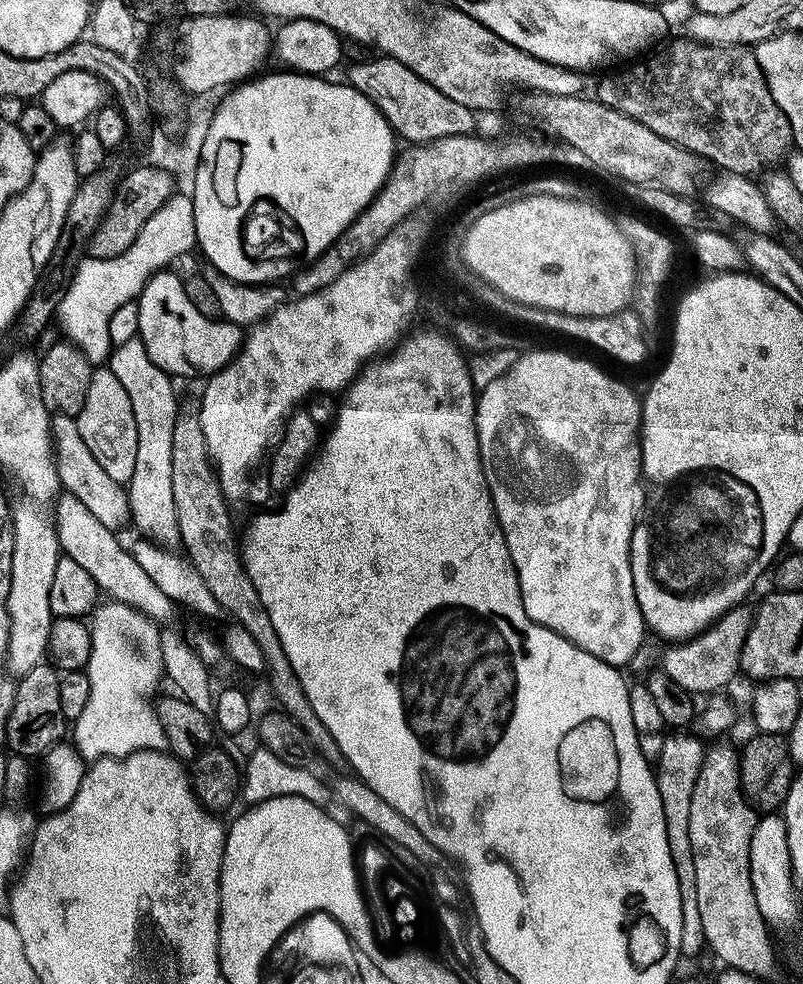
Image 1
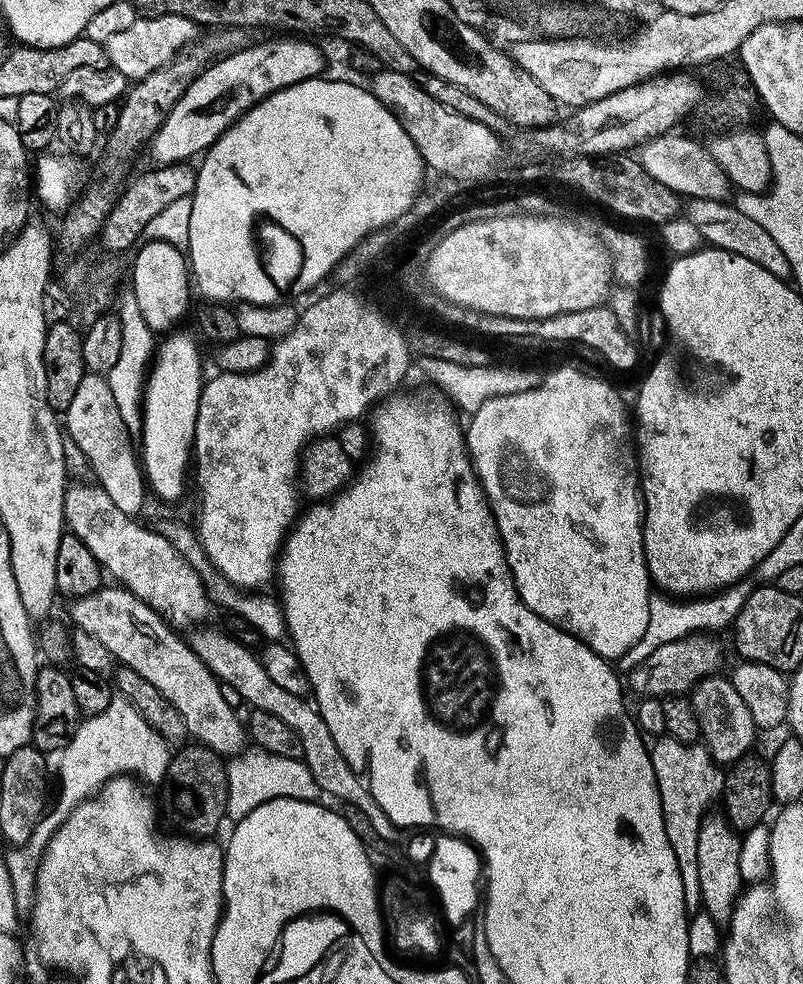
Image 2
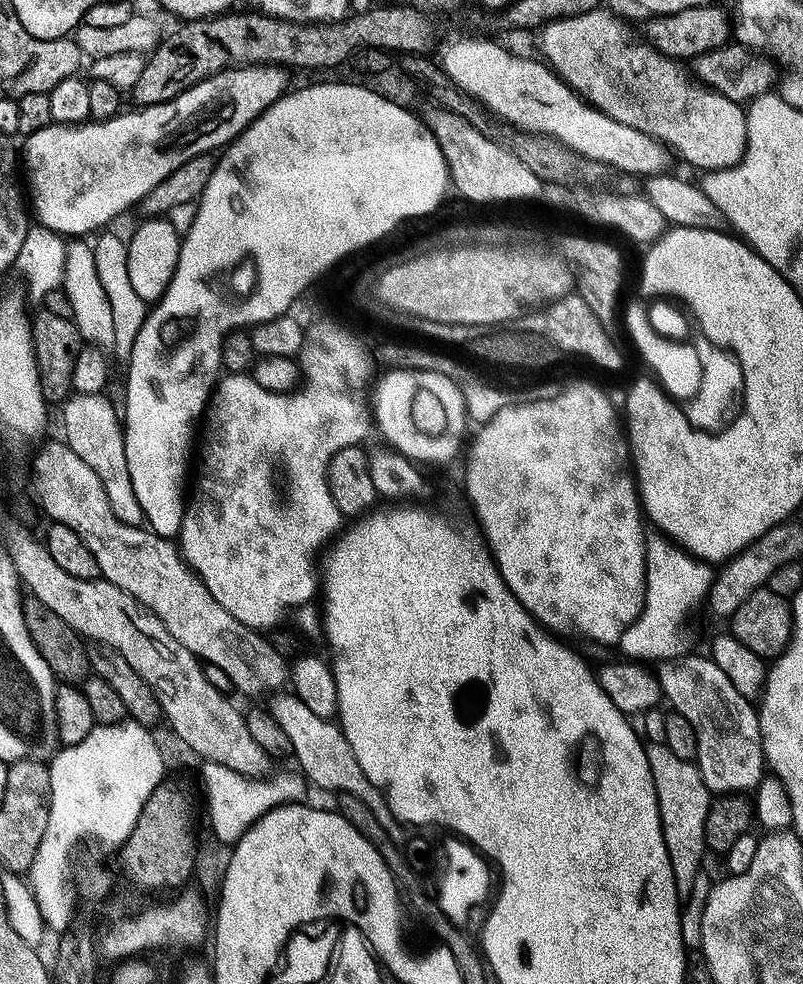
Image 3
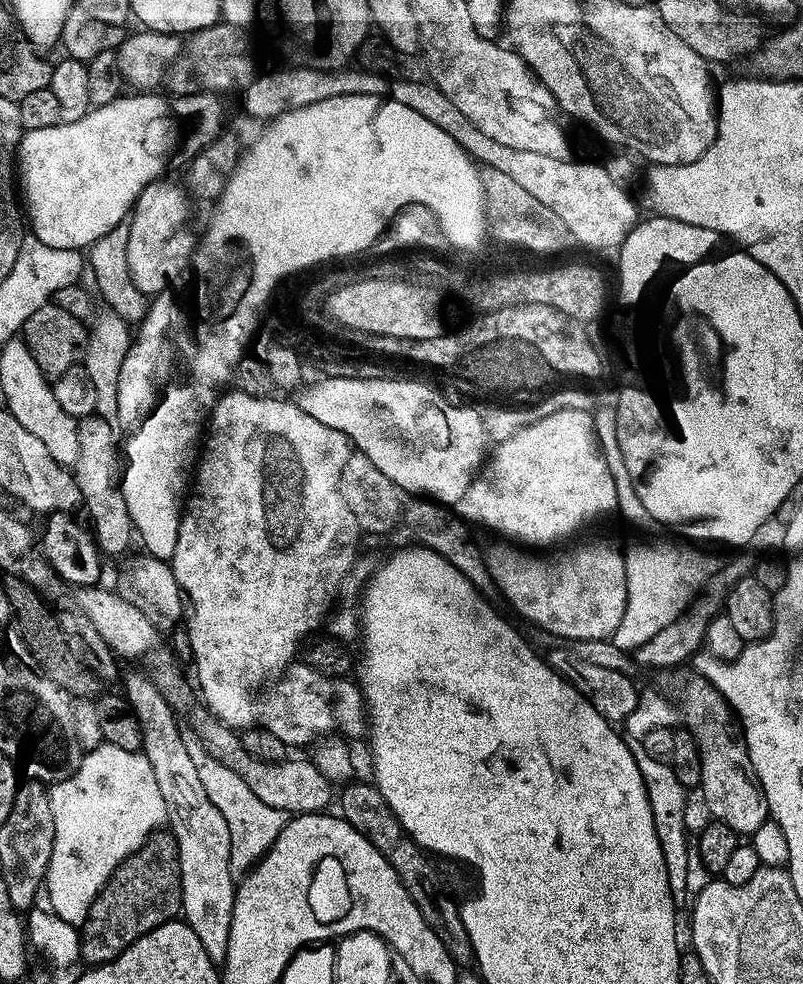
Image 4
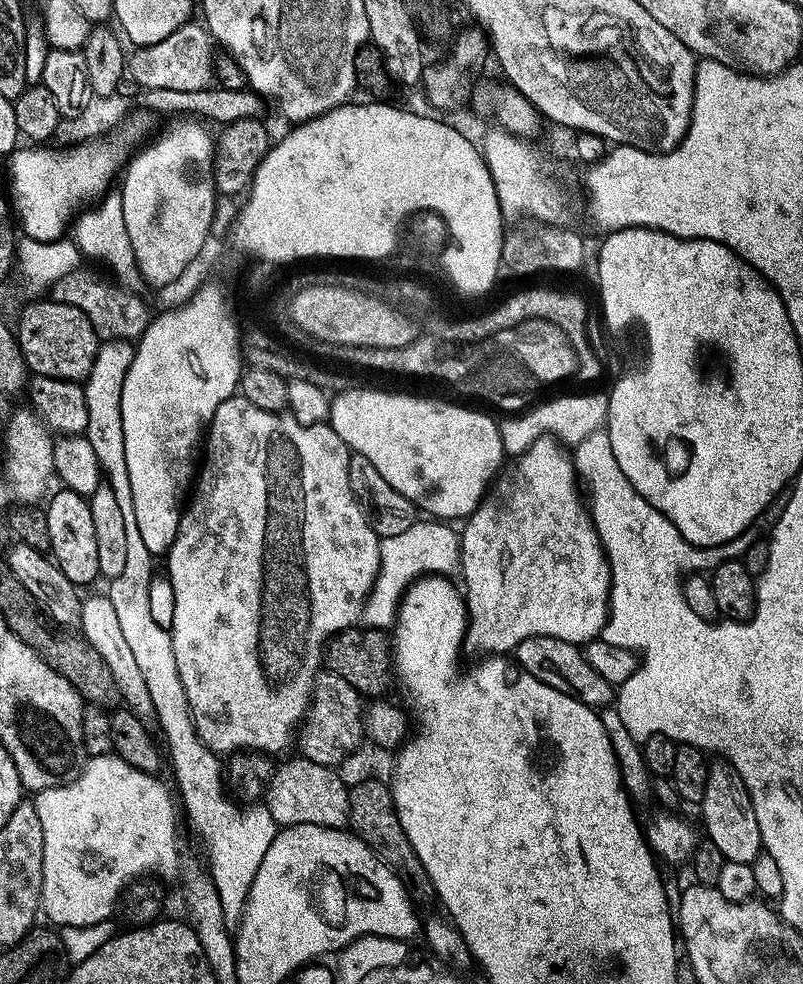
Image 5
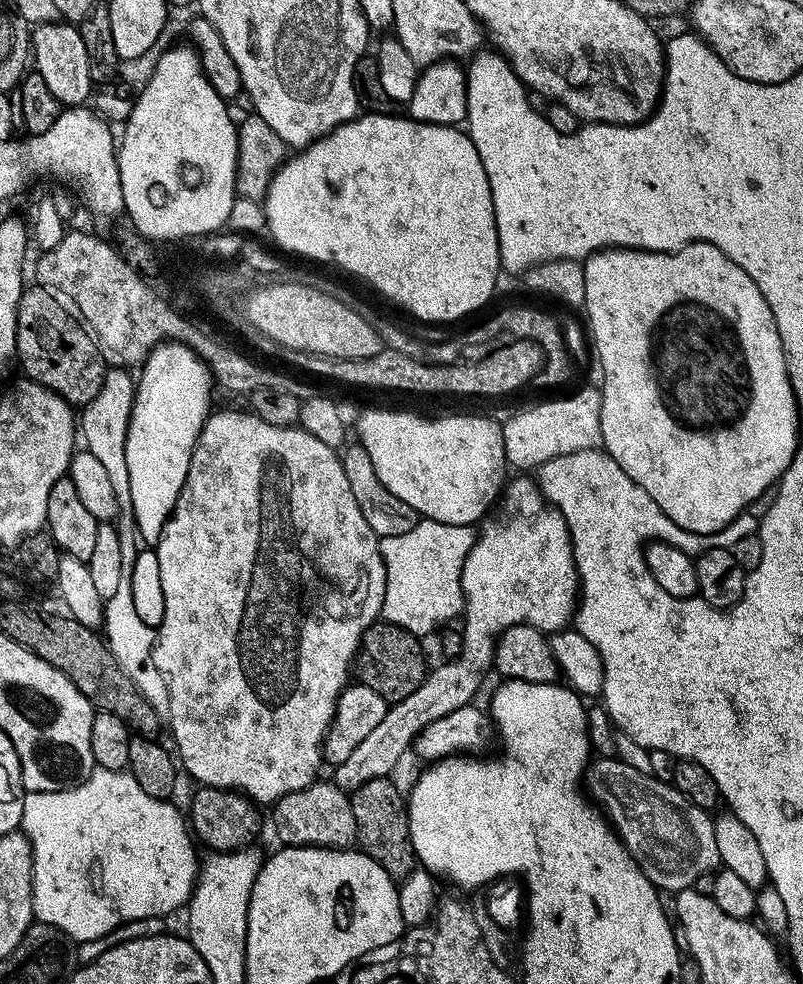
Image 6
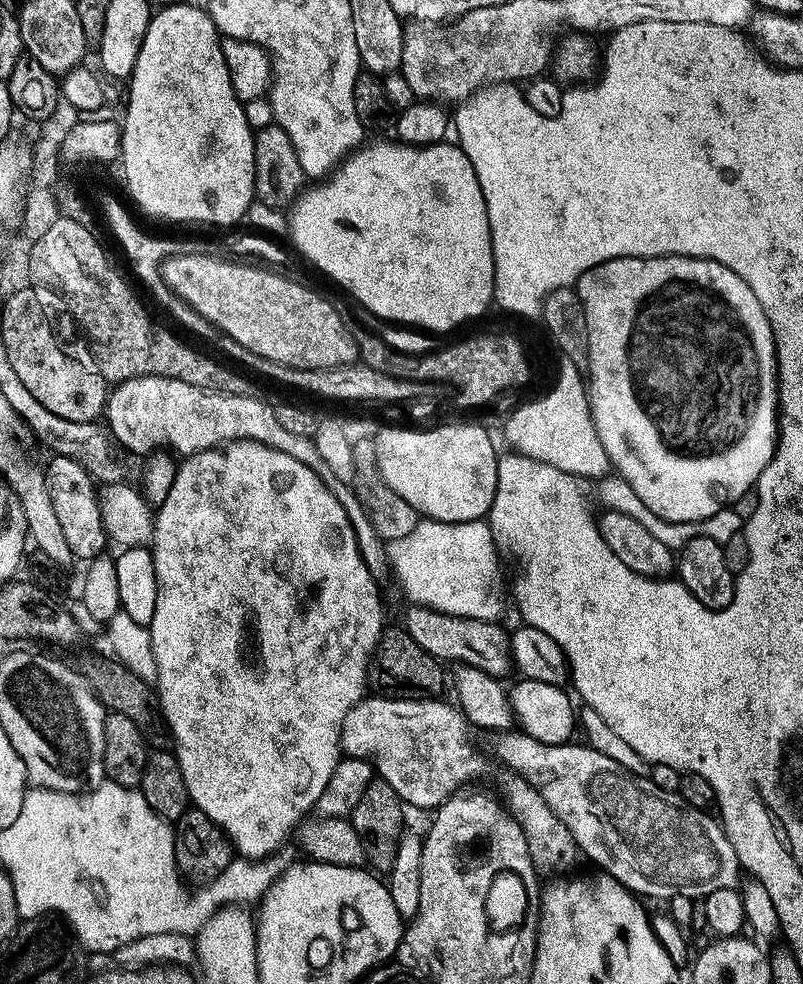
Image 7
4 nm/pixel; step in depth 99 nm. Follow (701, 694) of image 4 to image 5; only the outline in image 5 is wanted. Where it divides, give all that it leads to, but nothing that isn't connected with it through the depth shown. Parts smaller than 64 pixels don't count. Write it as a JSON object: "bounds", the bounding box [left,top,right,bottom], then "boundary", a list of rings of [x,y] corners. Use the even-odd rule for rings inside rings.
{"bounds":[698,761,762,864],"boundary":[[[713,761],[709,765],[706,791],[698,810],[702,812],[707,839],[718,846],[726,860],[752,864],[762,854],[761,830],[758,828],[758,818],[755,817],[749,791],[741,782],[741,776],[733,771],[727,761]]]}

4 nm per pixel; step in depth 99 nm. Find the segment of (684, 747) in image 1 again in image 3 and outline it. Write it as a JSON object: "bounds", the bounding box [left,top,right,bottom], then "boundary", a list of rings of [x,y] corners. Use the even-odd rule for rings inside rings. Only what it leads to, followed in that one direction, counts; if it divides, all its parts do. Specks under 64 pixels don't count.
{"bounds":[646,743,714,898],"boundary":[[[649,743],[646,762],[650,762],[650,774],[654,778],[654,790],[658,794],[658,814],[662,822],[662,838],[666,842],[666,854],[670,854],[670,866],[674,870],[674,882],[681,898],[691,894],[694,878],[701,871],[700,863],[706,855],[706,818],[714,799],[708,791],[702,774],[693,761],[678,758],[674,750],[664,743]]]}

